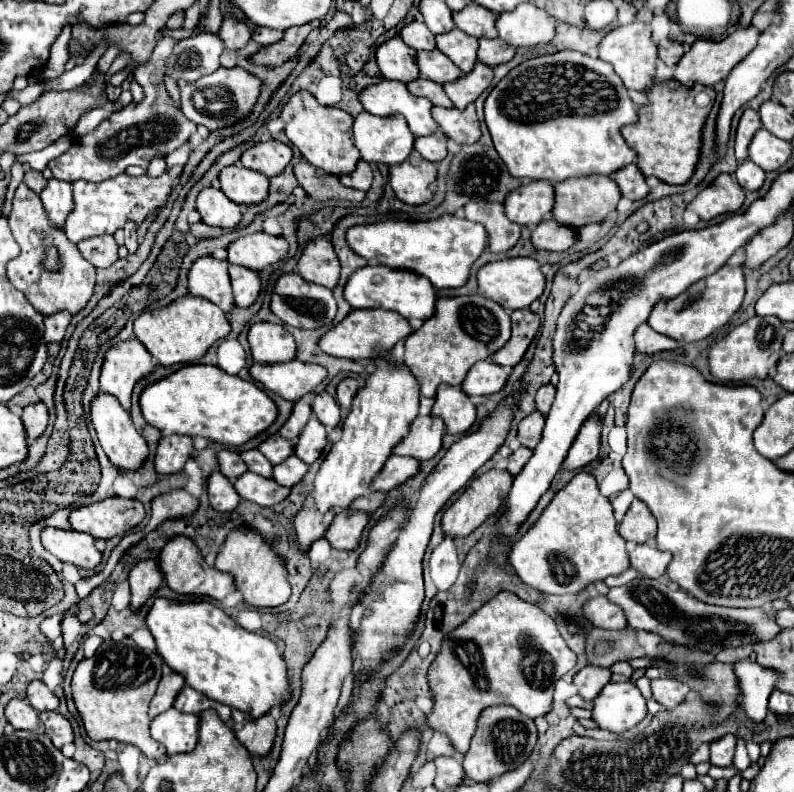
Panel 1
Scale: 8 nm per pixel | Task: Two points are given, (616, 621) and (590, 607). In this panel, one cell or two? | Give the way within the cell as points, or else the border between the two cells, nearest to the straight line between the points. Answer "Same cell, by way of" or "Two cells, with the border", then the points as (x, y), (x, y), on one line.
Same cell, by way of (605, 621)

